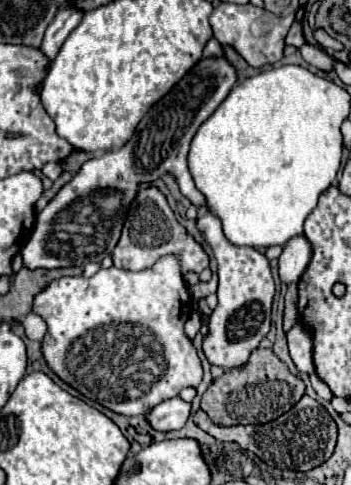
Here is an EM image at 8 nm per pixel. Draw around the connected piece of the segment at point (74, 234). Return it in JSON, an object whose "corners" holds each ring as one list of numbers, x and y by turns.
{"corners":[[202,58,158,104,154,104,150,108,150,112,138,124,130,142,126,142,126,146,122,146,120,150,104,152,100,158,88,160,80,168,80,172,36,216,32,236,30,236,28,244,22,248,24,266,28,266,28,268,64,268,64,266,84,266,88,262,102,262,102,258,106,258,114,250,114,246,120,238,120,228,124,224,128,206,136,196,138,186,142,182,150,184,156,178,164,176,166,172,172,172,176,176,180,192,192,204,206,206,204,194,194,186,194,180,188,172,188,148,190,148,190,142,192,142,196,130,200,128,200,124,220,106,220,102,228,96,234,82,236,82,236,70,226,62,226,58]]}

